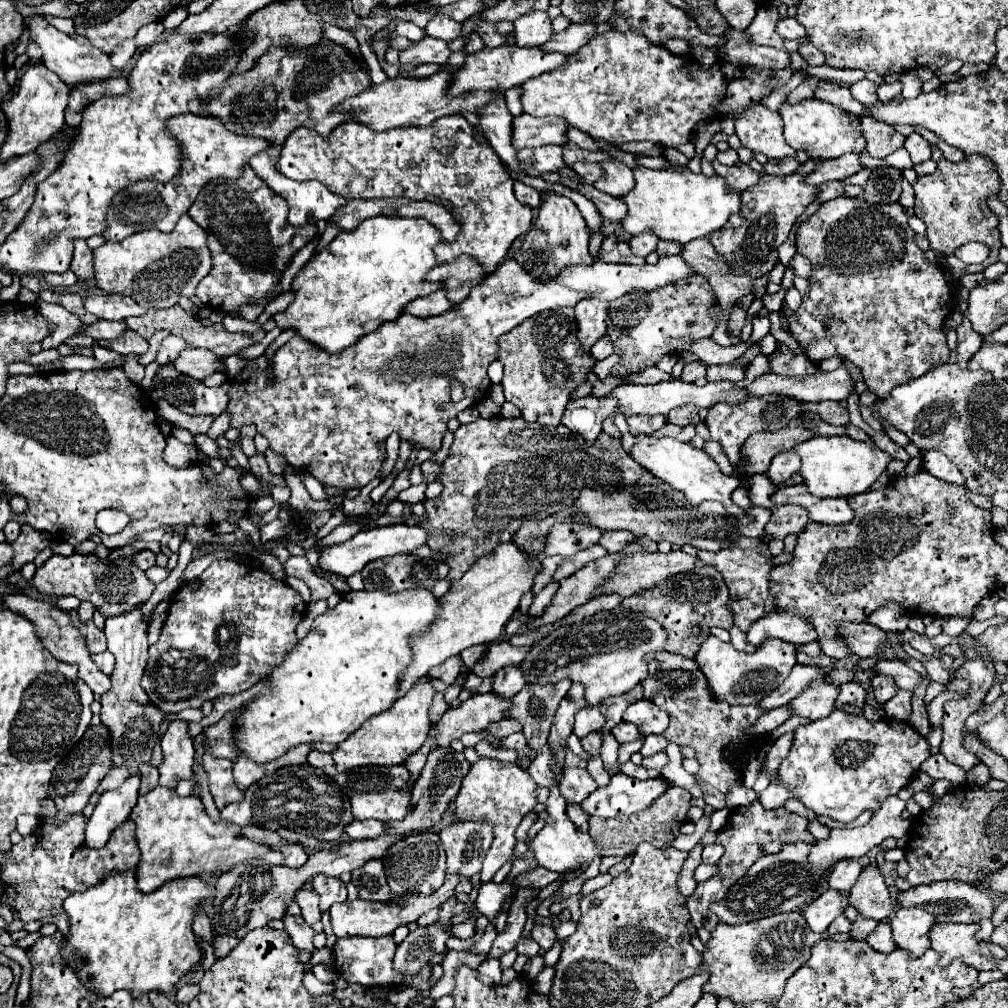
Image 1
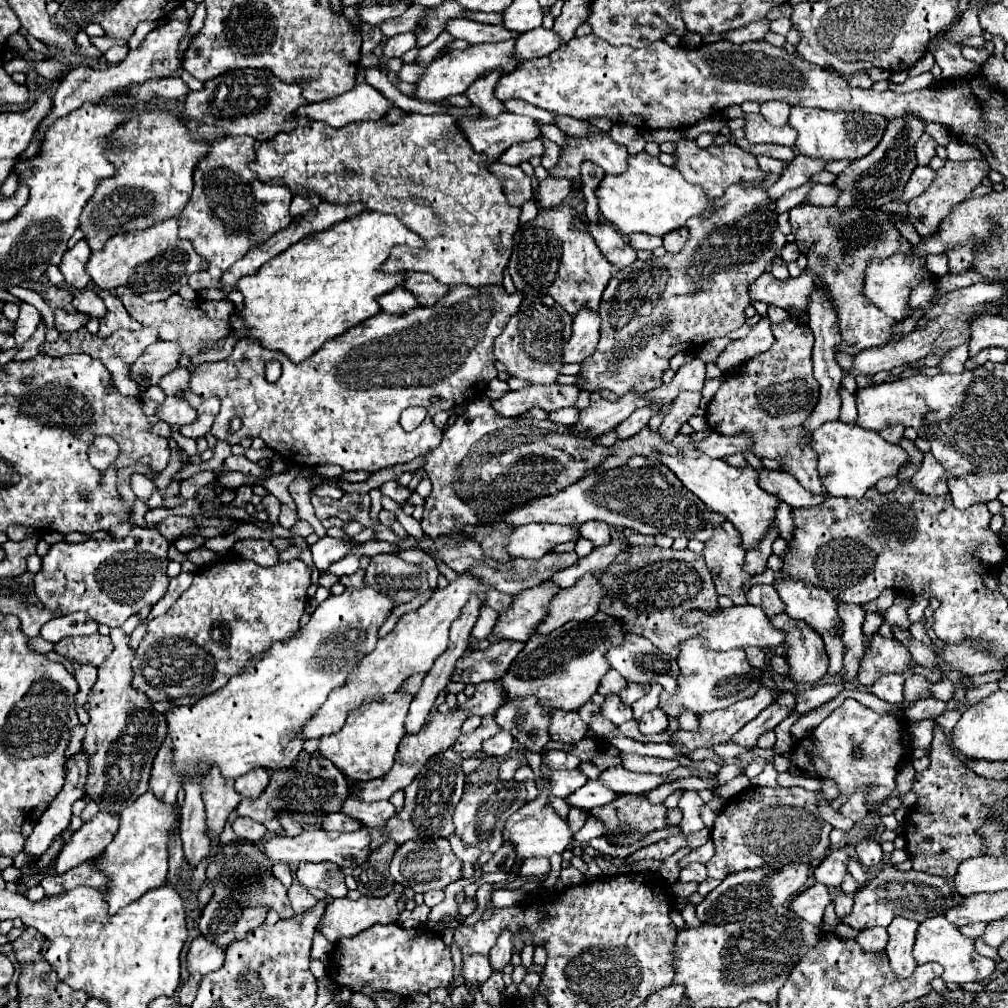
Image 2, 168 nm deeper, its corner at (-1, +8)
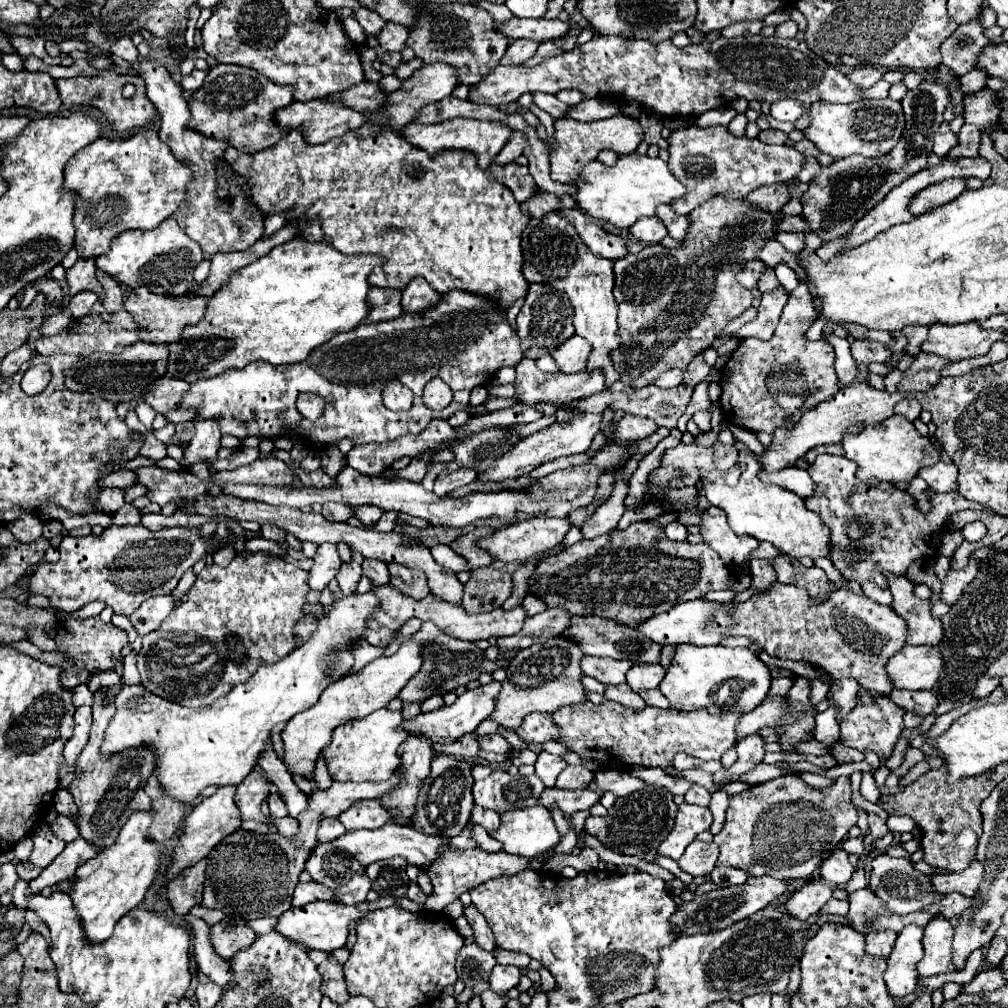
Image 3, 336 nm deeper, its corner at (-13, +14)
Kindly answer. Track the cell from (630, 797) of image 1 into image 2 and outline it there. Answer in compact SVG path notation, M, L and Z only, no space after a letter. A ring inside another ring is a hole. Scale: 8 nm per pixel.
M588 780L580 790L568 794L564 800L574 808L590 812L592 808L604 806L604 804L612 802L614 798L616 798L616 794L610 792L600 780Z

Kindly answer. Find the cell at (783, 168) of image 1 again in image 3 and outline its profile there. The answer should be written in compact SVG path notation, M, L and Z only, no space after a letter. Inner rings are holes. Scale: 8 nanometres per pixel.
M772 128L760 132L758 138L760 138L762 142L766 142L766 144L786 144L786 142L788 142L788 134L784 134L784 132L780 132L780 130L772 130Z

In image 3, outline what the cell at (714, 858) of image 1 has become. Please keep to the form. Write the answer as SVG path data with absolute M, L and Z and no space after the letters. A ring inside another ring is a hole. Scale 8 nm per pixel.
M692 842L686 852L682 854L682 858L678 860L678 866L692 874L692 876L706 876L712 872L712 868L716 866L718 860L718 844L716 842Z

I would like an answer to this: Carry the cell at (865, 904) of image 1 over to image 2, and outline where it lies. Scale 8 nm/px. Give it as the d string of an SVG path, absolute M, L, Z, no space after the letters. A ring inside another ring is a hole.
M864 838L856 844L856 856L860 860L862 866L870 868L870 866L880 866L882 864L882 848L876 840L872 838Z

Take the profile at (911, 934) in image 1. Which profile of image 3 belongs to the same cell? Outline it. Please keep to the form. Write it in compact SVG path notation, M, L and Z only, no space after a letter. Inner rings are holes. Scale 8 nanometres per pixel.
M908 924L894 944L894 950L888 958L888 968L884 972L884 980L892 996L906 996L916 988L918 972L916 964L922 958L922 934L924 928L916 924Z

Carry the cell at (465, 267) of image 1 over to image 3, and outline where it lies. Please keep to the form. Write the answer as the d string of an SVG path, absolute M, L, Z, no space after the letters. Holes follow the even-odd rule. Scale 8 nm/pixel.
M416 276L402 292L402 306L404 312L418 312L428 306L434 306L440 298L442 294L434 292L434 288L430 288L430 284L422 276Z

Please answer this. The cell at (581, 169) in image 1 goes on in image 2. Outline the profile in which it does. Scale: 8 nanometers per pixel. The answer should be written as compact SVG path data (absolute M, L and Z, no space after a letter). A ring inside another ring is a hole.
M546 178L534 192L534 200L538 210L544 212L554 206L560 206L570 192L572 192L572 182L568 182L566 178Z

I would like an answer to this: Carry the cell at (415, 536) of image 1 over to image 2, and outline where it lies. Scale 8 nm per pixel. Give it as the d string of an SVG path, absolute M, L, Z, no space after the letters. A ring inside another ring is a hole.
M326 536L326 538L318 540L314 546L310 546L312 558L314 558L314 568L320 570L320 572L328 570L330 564L344 558L350 552L352 546L354 546L352 538L350 540L338 540L338 538Z

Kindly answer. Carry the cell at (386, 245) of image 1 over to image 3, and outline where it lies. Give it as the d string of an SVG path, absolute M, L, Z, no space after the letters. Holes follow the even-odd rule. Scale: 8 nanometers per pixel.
M294 238L284 246L272 248L250 266L232 272L226 286L208 300L208 312L204 318L198 324L188 326L180 342L170 344L168 372L174 378L182 378L192 384L202 376L216 376L226 368L242 368L258 360L274 366L306 360L316 346L328 342L340 332L356 328L368 316L368 276L376 266L384 266L384 258L380 254L348 256L326 242L306 238Z

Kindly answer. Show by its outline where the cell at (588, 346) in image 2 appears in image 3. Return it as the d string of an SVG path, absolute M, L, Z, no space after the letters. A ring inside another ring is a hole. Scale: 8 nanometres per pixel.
M572 336L570 340L566 340L560 348L556 348L552 352L552 358L556 360L558 368L566 374L572 372L582 372L586 370L588 364L588 352L592 346L588 344L588 340L584 340L582 336Z

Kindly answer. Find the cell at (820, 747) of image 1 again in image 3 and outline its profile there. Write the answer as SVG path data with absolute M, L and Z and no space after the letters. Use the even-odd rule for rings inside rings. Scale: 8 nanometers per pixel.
M862 694L856 700L856 706L852 708L852 712L848 712L848 716L842 718L840 722L840 742L848 748L856 748L860 752L872 750L878 756L890 758L894 744L898 742L904 724L902 724L902 716L904 710L898 708L888 696L872 696L872 694Z

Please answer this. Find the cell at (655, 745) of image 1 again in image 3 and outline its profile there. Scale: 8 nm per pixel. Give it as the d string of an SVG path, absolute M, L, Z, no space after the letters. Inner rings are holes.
M658 688L656 690L644 690L644 692L640 692L640 696L646 700L648 706L656 706L656 708L664 708L664 710L670 708L668 700L664 698L664 694Z

